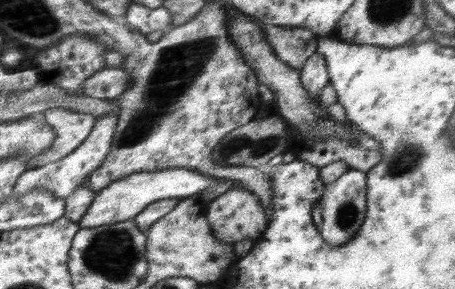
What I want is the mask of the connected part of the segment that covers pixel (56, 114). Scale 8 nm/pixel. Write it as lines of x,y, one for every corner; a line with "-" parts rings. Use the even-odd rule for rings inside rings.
49,108
42,112
41,116
53,127
56,140
51,148
28,162
28,169
45,166
75,151
85,141
85,138
88,138
97,119
87,113
61,108

